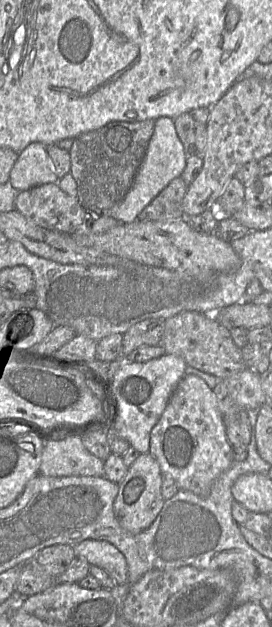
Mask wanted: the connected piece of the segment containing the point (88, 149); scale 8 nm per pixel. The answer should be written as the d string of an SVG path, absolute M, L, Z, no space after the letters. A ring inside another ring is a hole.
M154 120L112 121L73 139L69 150L71 169L77 185L77 199L86 210L102 215L109 215L111 209L121 202L132 188L136 176L143 164L148 144L154 133Z

